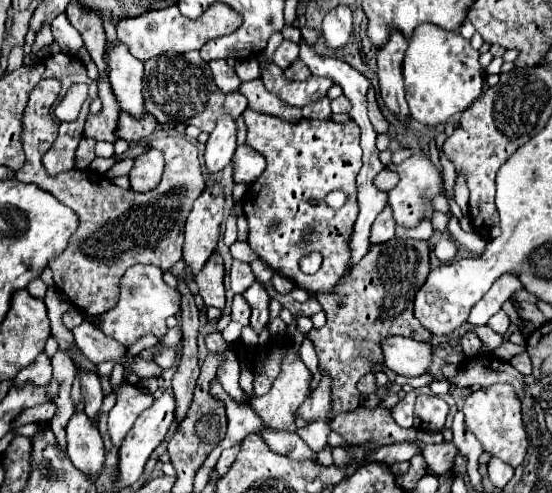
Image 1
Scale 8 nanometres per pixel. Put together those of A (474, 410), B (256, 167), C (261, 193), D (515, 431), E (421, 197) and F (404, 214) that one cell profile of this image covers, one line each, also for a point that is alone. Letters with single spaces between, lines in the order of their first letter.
A D
B
C
E F

